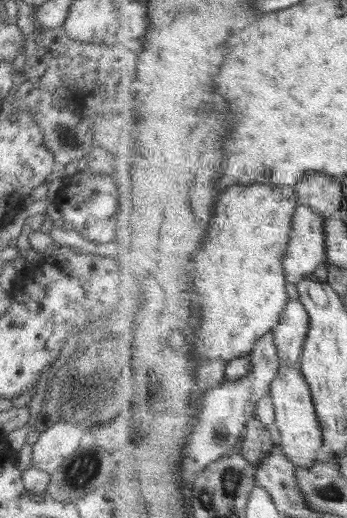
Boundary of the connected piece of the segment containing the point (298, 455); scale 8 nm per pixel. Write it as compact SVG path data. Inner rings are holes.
M282 366L273 384L271 394L277 411L275 425L279 427L282 441L281 449L299 467L310 469L318 463L318 449L325 444L325 433L318 416L313 391L305 379L302 369Z

